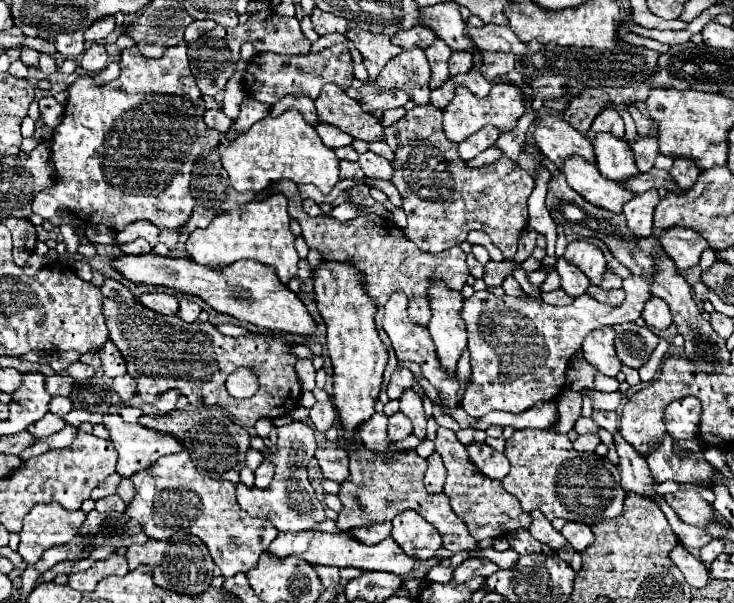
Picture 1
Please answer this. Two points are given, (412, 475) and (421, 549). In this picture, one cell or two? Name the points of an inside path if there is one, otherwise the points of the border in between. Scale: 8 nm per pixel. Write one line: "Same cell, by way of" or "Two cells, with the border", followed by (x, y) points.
Two cells, with the border (392, 522), (395, 516), (401, 515), (401, 512), (414, 510), (437, 529), (442, 538), (442, 545)

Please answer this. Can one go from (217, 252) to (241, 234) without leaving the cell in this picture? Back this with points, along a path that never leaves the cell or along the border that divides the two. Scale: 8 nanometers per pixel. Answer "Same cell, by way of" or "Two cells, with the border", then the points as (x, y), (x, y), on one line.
Same cell, by way of (226, 239)

